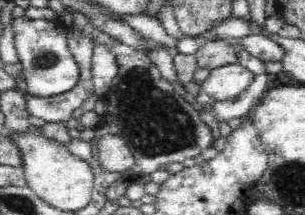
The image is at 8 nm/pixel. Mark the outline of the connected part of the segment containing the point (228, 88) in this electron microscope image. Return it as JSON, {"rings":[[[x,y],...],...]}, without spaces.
{"rings":[[[238,62],[210,70],[209,76],[200,85],[214,101],[235,100],[243,90],[249,88],[254,74]]]}

